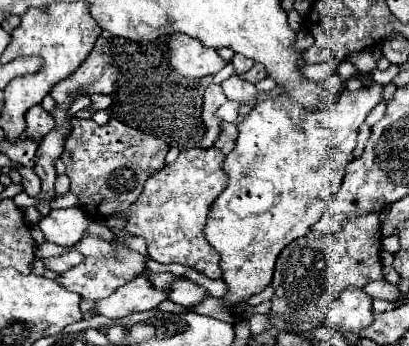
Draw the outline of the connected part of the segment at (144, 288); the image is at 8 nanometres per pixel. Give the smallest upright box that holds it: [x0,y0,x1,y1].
[88,277,166,319]

